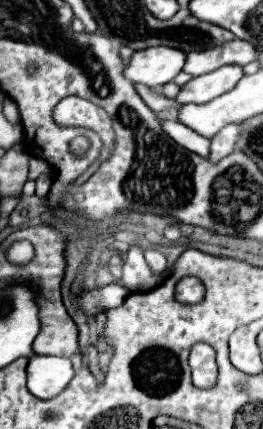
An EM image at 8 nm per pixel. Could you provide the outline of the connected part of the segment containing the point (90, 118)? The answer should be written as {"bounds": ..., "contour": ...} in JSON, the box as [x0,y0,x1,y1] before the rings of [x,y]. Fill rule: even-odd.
{"bounds":[53,98,113,184],"contour":[[[63,98],[55,110],[53,110],[53,120],[59,126],[83,126],[83,128],[93,128],[103,142],[99,160],[95,160],[95,164],[91,164],[91,168],[87,168],[79,180],[75,180],[75,184],[83,184],[97,168],[99,164],[111,154],[113,148],[113,128],[111,128],[111,120],[107,116],[107,112],[103,108],[99,108],[97,104],[83,100],[83,98]]]}

